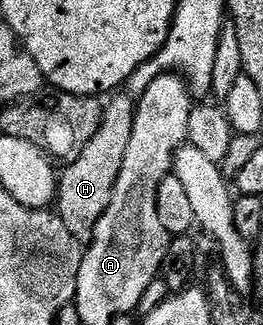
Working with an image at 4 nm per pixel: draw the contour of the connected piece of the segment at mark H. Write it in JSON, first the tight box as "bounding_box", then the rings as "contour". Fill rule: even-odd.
{"bounding_box":[55,94,135,242],"contour":[[[113,94],[108,97],[104,105],[105,113],[101,119],[99,130],[95,130],[95,138],[83,150],[83,154],[68,165],[66,172],[62,171],[59,176],[57,186],[57,198],[55,201],[55,211],[58,216],[63,218],[67,230],[75,234],[75,238],[82,242],[88,242],[93,239],[93,231],[103,218],[107,206],[113,197],[113,184],[119,178],[119,170],[123,170],[123,158],[127,155],[127,145],[131,142],[131,130],[133,129],[133,114],[135,111],[135,100],[132,95]]]}

